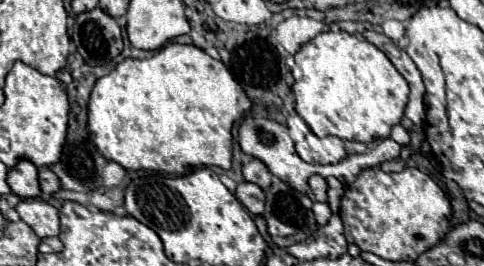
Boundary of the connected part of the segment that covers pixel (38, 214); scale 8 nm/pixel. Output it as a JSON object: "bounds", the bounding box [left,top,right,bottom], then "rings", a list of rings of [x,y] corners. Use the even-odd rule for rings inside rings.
{"bounds":[16,200,60,238],"rings":[[[20,200],[16,212],[36,232],[38,238],[60,234],[60,218],[56,222],[56,208],[52,204],[42,200]]]}

